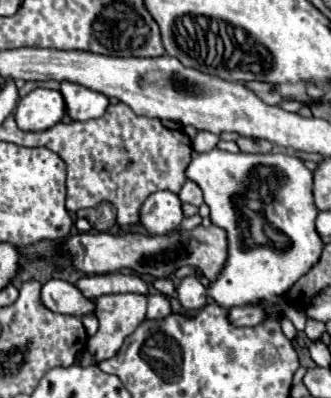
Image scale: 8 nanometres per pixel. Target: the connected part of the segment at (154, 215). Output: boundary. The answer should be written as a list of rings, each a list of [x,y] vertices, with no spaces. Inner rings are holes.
[[[171,191],[149,195],[141,207],[141,223],[151,235],[167,235],[181,225],[181,201]]]

